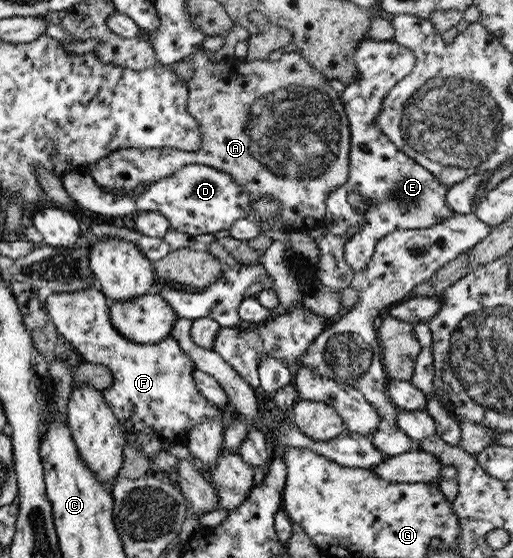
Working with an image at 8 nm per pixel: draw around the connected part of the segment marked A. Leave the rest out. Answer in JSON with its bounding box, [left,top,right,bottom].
[88,48,349,233]

